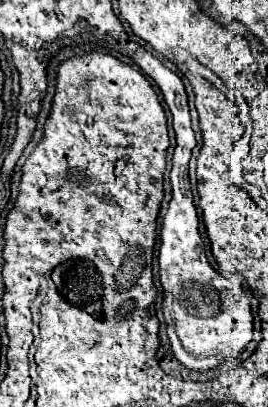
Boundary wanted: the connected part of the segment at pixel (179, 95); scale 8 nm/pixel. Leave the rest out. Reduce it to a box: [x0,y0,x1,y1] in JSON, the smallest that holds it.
[119,40,252,371]

